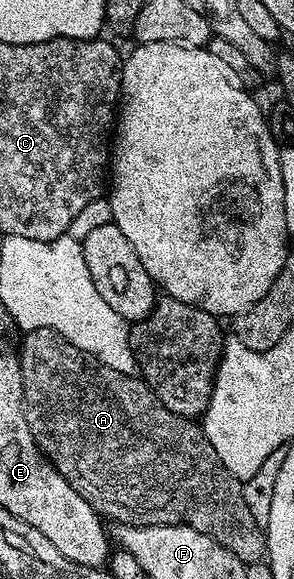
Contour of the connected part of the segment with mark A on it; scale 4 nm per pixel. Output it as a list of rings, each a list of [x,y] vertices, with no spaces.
[[[32,329],[25,332],[21,337],[23,339],[20,362],[22,380],[24,381],[24,401],[26,402],[28,425],[32,429],[34,440],[37,441],[38,447],[47,460],[53,463],[54,468],[66,478],[68,485],[72,485],[72,489],[76,489],[76,493],[80,497],[84,497],[84,501],[88,501],[88,505],[92,505],[92,509],[98,512],[103,520],[114,519],[115,524],[127,523],[133,527],[180,525],[182,523],[186,527],[210,535],[217,543],[224,545],[224,549],[236,553],[236,557],[240,557],[242,563],[256,563],[266,555],[266,532],[256,521],[256,517],[252,517],[248,505],[244,505],[243,480],[236,478],[232,473],[228,473],[228,469],[222,464],[220,457],[216,457],[216,449],[212,449],[208,437],[200,430],[199,424],[193,418],[172,413],[155,397],[150,386],[143,383],[141,378],[116,373],[116,369],[112,369],[101,363],[96,357],[84,353],[79,347],[72,345],[72,341],[60,337],[60,333],[56,333],[56,329]]]

